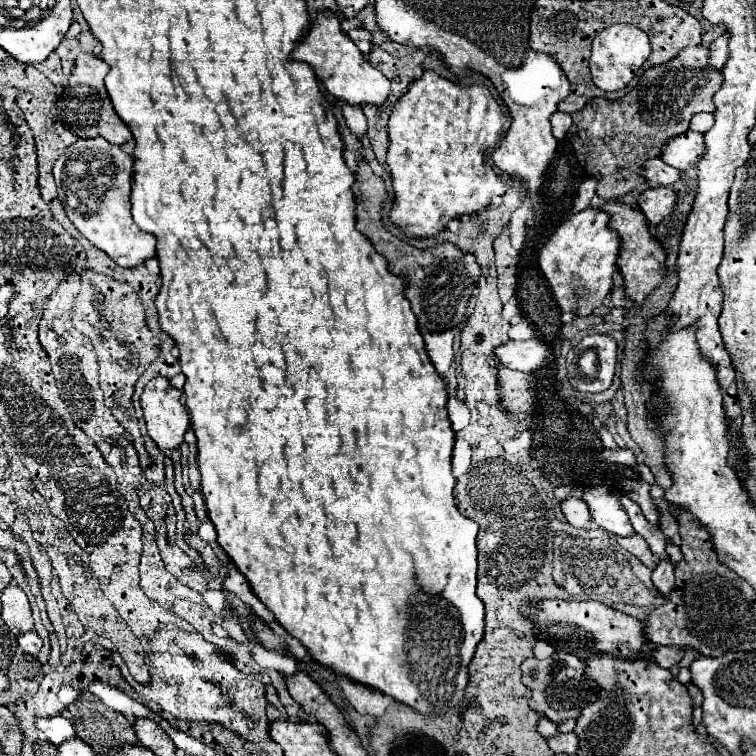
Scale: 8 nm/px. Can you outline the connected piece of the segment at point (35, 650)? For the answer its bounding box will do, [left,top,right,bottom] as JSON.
[18,631,42,657]

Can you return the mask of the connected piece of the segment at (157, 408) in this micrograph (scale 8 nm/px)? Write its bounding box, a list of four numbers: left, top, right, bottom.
[140,377,190,451]

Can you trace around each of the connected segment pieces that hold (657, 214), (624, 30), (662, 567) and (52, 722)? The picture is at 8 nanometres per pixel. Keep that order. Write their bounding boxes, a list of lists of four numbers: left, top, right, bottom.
[[638,187,678,225],[590,25,650,91],[652,557,674,595],[36,717,76,745]]

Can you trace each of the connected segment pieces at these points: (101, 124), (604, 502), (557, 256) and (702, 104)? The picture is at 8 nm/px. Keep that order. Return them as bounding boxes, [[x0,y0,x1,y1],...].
[[58,53,132,145],[584,487,634,537],[538,205,622,315],[566,45,722,201]]

